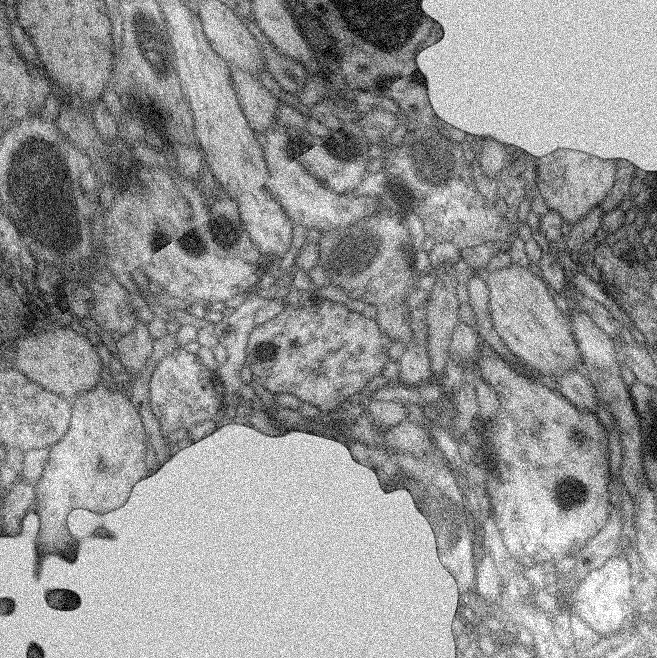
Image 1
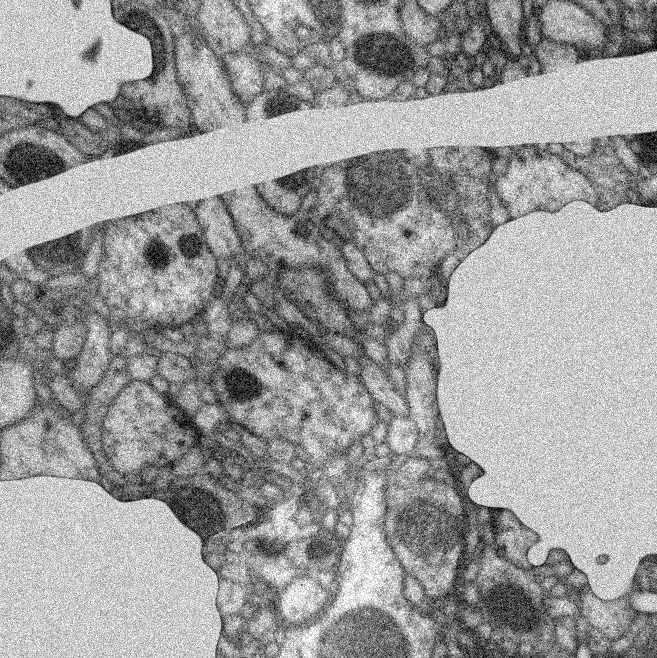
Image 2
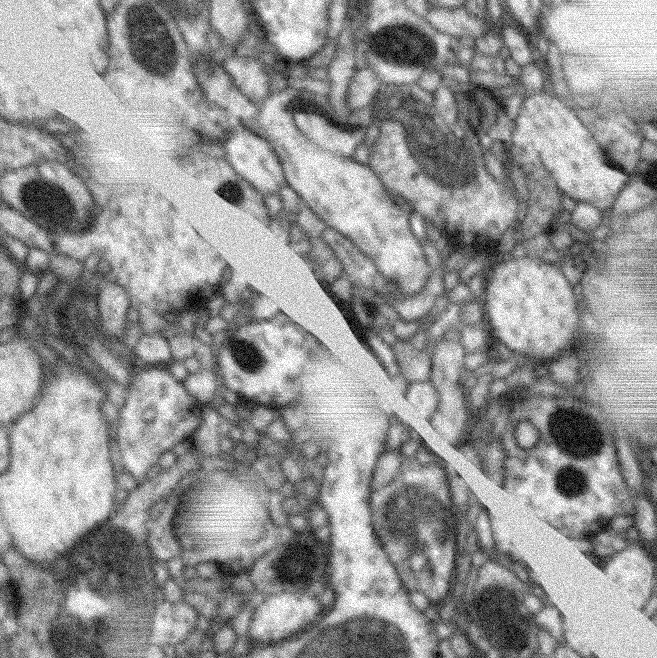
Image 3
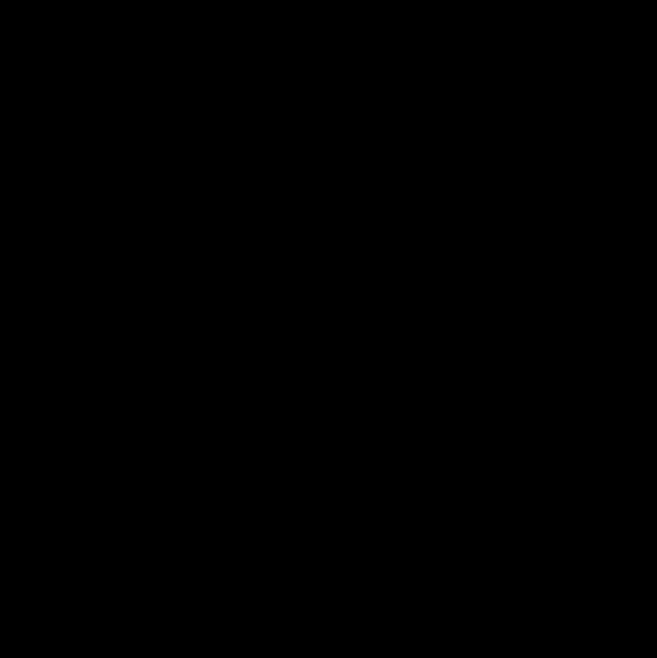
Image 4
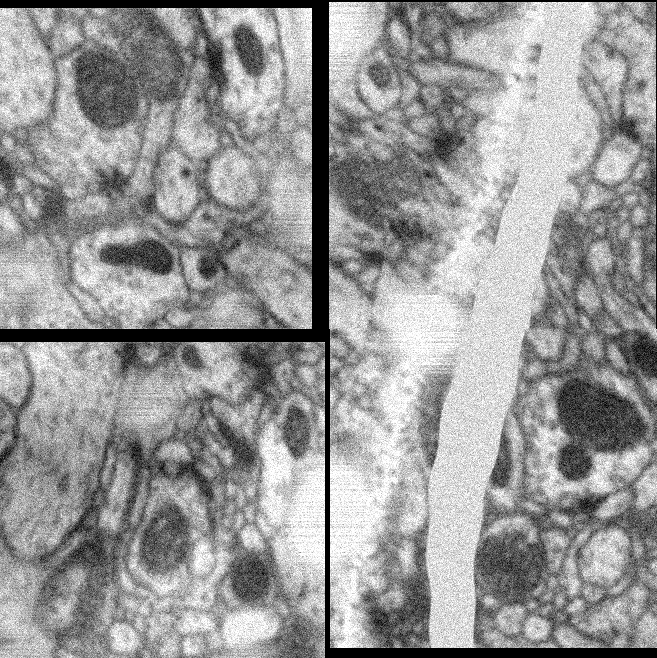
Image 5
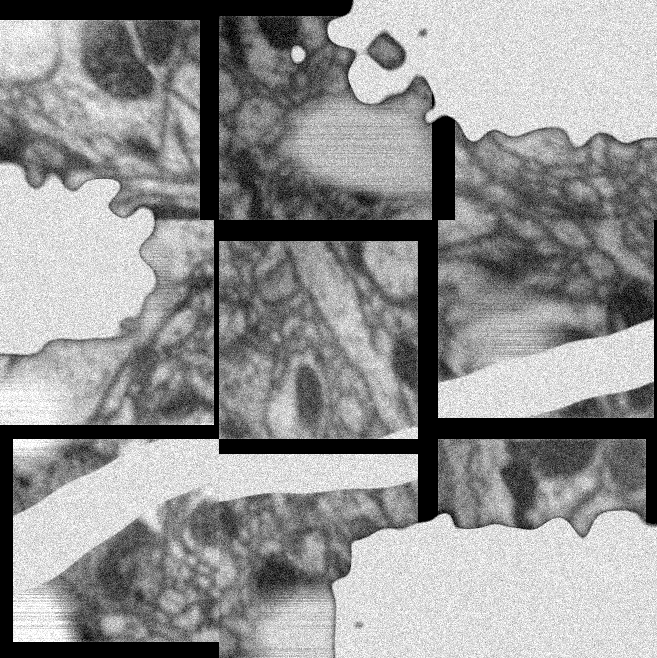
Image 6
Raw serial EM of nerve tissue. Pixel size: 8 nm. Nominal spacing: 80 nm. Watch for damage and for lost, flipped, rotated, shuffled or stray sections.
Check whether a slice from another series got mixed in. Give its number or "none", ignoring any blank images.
none

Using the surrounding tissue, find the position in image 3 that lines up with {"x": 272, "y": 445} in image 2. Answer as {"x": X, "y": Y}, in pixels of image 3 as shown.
{"x": 287, "y": 422}

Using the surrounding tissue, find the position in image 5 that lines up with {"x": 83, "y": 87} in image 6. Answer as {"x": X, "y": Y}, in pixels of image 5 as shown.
{"x": 70, "y": 122}

